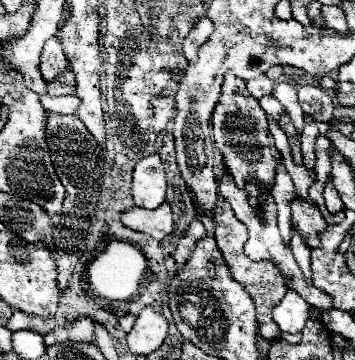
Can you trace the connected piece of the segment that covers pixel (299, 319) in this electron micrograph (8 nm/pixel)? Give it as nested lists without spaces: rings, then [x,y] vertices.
[[[288,288],[286,296],[274,308],[272,316],[282,332],[296,334],[296,332],[302,332],[306,322],[310,320],[310,310],[312,310],[310,304],[306,304],[306,300],[302,300],[302,296],[298,296],[298,292]]]

